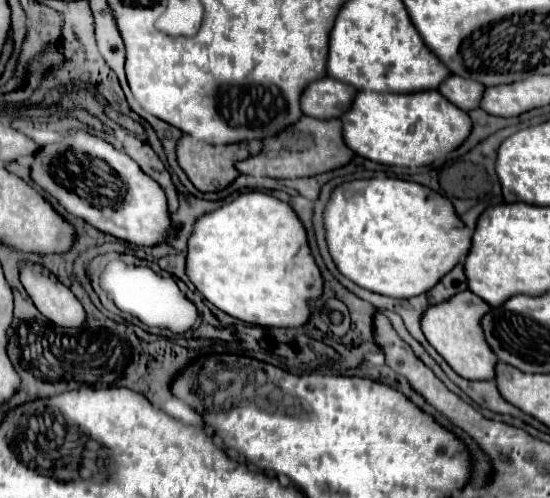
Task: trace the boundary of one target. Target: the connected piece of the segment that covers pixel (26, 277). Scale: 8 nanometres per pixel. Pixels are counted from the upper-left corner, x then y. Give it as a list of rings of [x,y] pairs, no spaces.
[[[25,263],[21,267],[21,281],[27,289],[35,307],[59,327],[83,327],[87,313],[79,299],[59,283],[49,271],[43,271],[39,265]]]

